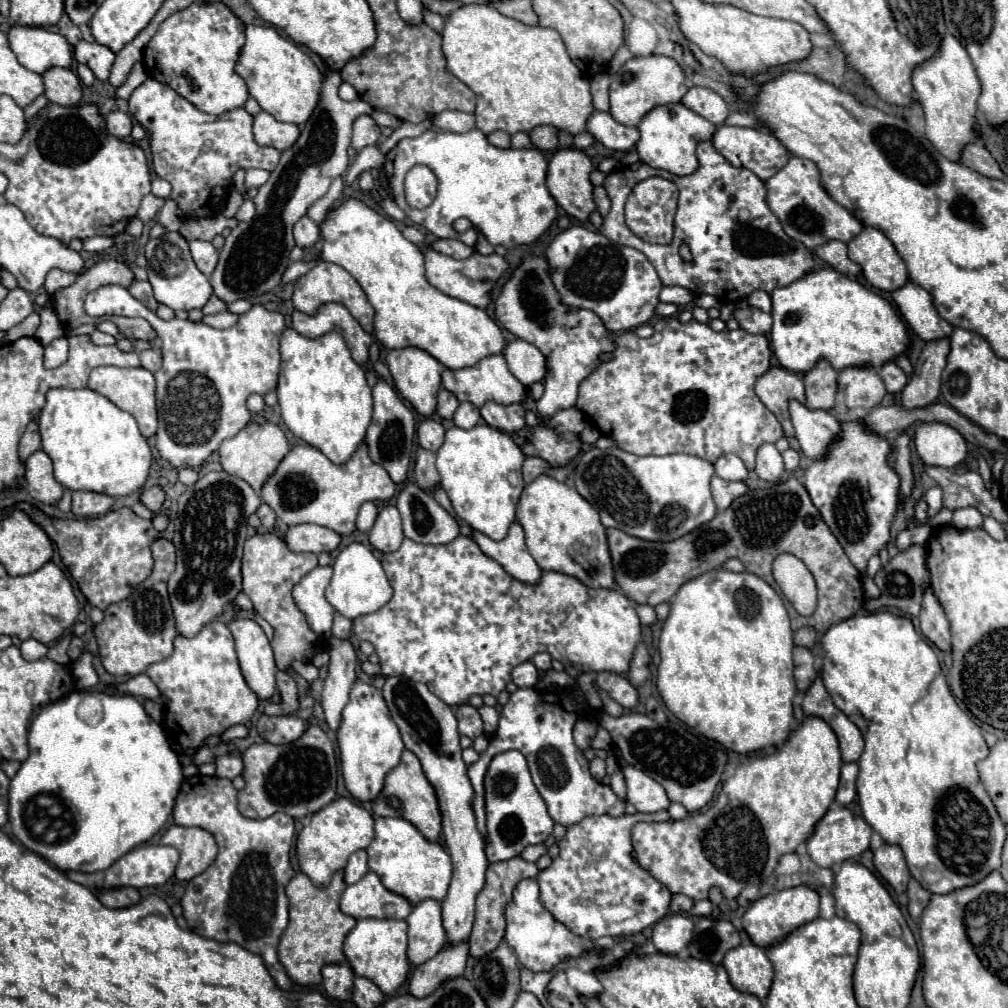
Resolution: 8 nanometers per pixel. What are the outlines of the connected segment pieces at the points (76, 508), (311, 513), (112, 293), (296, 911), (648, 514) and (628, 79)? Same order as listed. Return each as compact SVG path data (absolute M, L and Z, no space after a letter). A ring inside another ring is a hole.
M72 492L72 512L76 516L102 516L110 510L114 498L96 492Z
M300 444L284 456L276 472L264 484L260 498L288 526L312 522L318 526L326 526L340 536L350 536L356 530L355 521L364 502L390 502L395 494L396 484L390 480L388 472L368 460L366 444L362 444L354 452L350 462L342 466L332 464L318 448Z
M104 286L96 292L90 292L84 304L88 316L105 317L120 314L126 317L146 318L158 336L164 342L164 364L154 374L156 376L156 404L158 404L158 432L156 432L156 448L164 460L168 460L176 468L198 468L208 460L210 454L218 450L222 440L236 436L248 422L250 410L246 408L246 398L254 392L266 394L278 382L280 370L280 336L284 332L284 316L280 312L270 312L264 306L256 304L240 320L226 328L216 330L206 324L196 324L190 320L160 320L152 310L140 304L126 288L120 286Z
M302 872L296 874L286 886L286 896L290 900L290 922L280 938L278 958L286 968L288 976L300 986L310 986L310 988L318 986L322 982L320 976L322 966L342 964L346 960L342 952L342 942L346 934L356 926L356 920L352 916L342 914L338 908L344 888L346 884L342 872L336 872L330 886L324 890L316 888Z
M590 448L574 472L574 486L598 510L606 528L618 528L644 540L670 542L716 516L710 492L712 474L714 466L698 456L636 456L620 448Z
M646 56L628 60L614 76L610 84L610 114L624 126L638 126L640 120L656 106L678 104L688 92L686 74L680 64L668 56Z

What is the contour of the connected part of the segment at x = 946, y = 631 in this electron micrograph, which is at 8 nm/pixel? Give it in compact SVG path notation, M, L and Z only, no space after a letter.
M932 588L924 592L924 602L920 612L920 630L934 646L938 646L940 650L950 650L950 624Z

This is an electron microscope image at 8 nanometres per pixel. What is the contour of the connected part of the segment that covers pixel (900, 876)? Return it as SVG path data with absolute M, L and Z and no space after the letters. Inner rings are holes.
M882 844L878 850L874 850L874 866L880 872L880 876L898 892L906 892L910 872L906 866L906 860L902 856L902 850L898 846Z

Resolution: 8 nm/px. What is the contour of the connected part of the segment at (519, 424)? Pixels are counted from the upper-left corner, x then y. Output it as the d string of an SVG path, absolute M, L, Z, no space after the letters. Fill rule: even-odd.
M488 402L480 408L480 414L488 426L492 426L500 432L518 432L526 426L522 404L502 406L496 402Z

